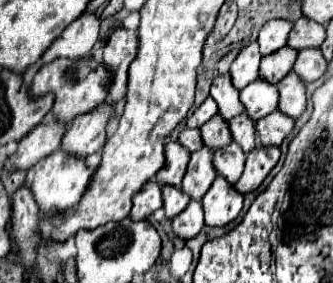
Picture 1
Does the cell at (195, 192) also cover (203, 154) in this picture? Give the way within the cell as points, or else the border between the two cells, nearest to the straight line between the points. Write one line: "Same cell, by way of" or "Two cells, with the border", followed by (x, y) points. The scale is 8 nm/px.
Same cell, by way of (198, 192)

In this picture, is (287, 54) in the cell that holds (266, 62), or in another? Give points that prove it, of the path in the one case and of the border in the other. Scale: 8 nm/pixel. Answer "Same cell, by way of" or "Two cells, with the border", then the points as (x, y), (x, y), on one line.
Same cell, by way of (277, 64)

